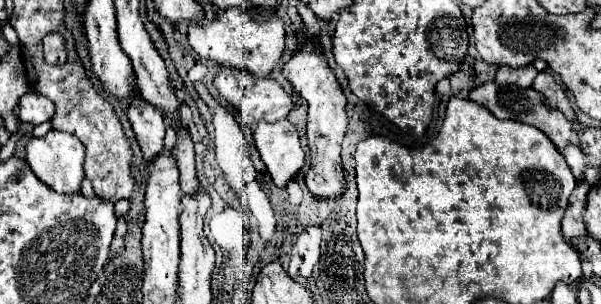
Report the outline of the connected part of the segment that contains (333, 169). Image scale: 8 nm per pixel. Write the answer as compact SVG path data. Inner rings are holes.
M303 31L301 41L293 57L283 65L283 77L293 85L293 89L309 105L309 123L307 123L307 141L311 151L311 167L305 173L305 184L317 197L335 197L343 191L343 167L341 167L341 141L347 131L347 97L341 89L341 83L327 59L319 51L319 37Z

